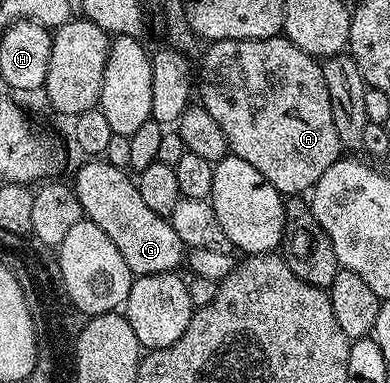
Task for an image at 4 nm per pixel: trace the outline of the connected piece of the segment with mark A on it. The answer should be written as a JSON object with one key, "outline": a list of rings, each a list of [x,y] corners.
{"outline":[[[281,34],[267,39],[216,39],[207,47],[202,55],[200,106],[224,129],[229,154],[248,161],[284,197],[309,192],[344,151],[332,121],[322,63]]]}

